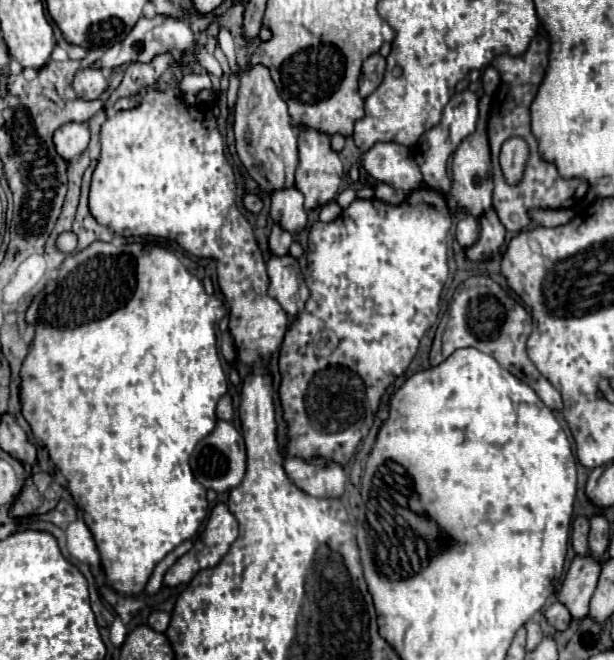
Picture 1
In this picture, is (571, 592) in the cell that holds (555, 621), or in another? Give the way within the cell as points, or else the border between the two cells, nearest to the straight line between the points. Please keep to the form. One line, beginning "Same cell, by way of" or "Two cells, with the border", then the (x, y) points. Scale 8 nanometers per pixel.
Two cells, with the border (555, 600), (566, 605), (566, 607), (570, 610), (573, 619)

